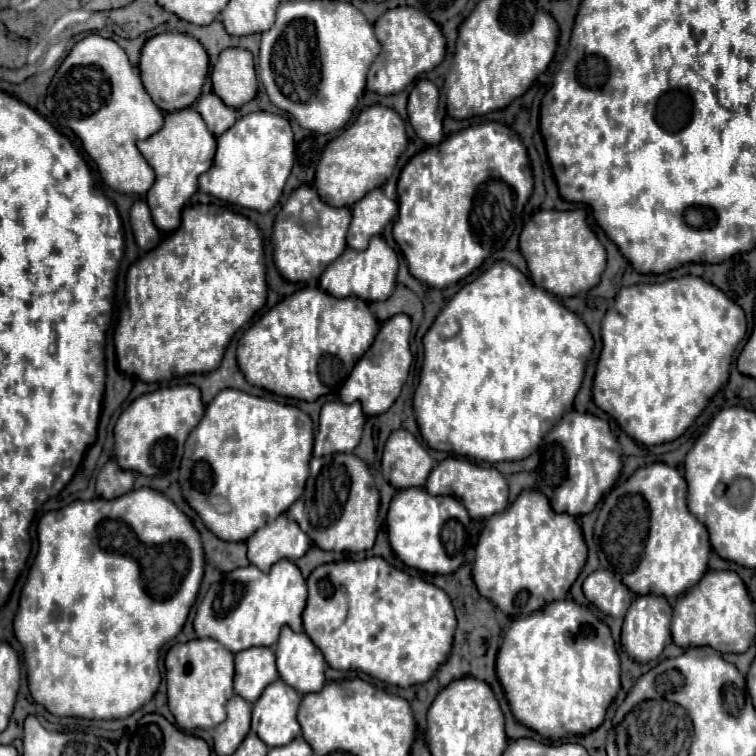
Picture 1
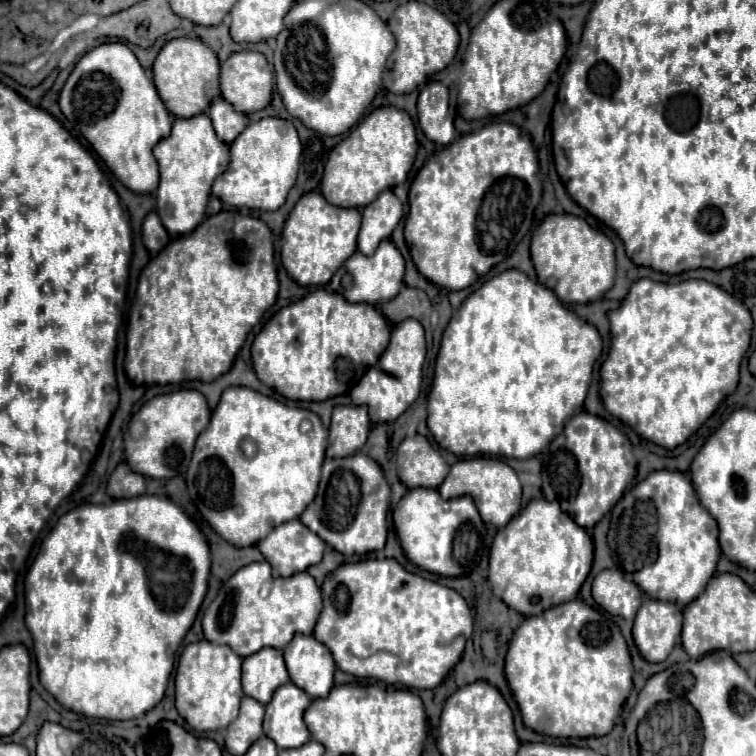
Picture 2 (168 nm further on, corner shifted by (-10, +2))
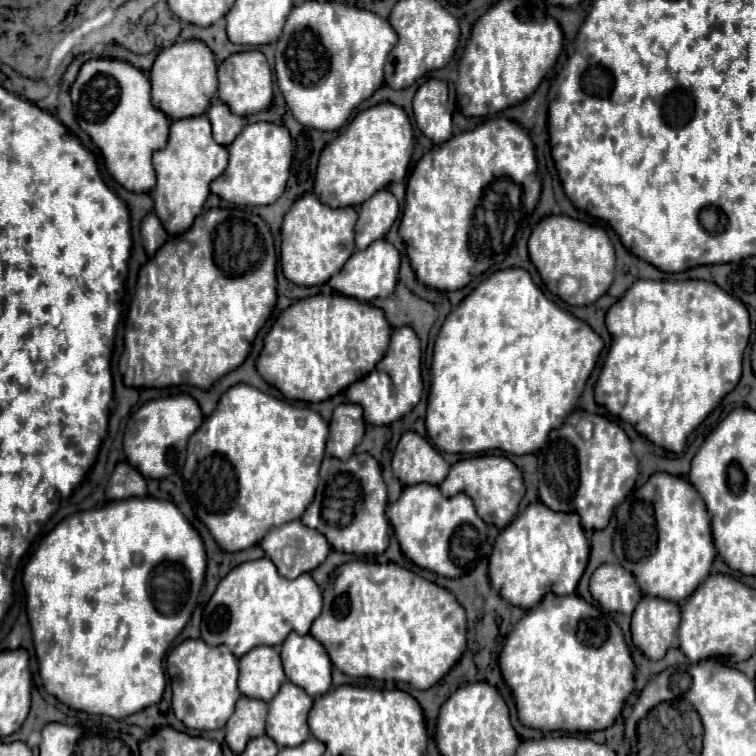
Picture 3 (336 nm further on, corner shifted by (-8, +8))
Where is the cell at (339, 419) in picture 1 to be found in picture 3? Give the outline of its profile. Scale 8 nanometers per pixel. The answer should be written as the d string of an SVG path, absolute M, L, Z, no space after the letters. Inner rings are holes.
M340 404L330 420L330 438L326 452L338 460L348 460L354 454L354 448L362 442L364 420L362 408L358 404Z

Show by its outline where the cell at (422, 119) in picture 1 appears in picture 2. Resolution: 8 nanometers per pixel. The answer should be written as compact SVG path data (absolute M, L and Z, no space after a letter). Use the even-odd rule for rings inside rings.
M428 82L418 96L418 124L437 148L450 144L457 132L449 114L449 92L442 82Z

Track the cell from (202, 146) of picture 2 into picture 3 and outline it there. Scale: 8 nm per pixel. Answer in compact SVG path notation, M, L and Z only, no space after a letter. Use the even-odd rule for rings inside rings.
M194 116L170 124L168 144L152 156L152 164L158 176L158 184L154 188L154 212L160 216L164 230L170 236L178 236L180 232L186 232L192 226L192 220L202 212L210 194L210 182L228 166L228 150L212 140L212 126L208 124L208 118Z

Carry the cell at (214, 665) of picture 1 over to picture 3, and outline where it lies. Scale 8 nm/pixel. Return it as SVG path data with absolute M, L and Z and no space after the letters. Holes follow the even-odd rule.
M202 638L184 640L166 656L166 672L172 684L172 710L176 718L190 730L218 730L234 712L234 704L240 698L238 690L238 660L226 646L208 646Z

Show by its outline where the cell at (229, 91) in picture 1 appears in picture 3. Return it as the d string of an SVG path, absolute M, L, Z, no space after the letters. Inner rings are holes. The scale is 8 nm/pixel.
M258 50L232 54L218 66L218 96L224 100L224 104L228 104L230 112L236 112L238 116L250 116L266 110L272 102L272 88L272 70L266 56Z

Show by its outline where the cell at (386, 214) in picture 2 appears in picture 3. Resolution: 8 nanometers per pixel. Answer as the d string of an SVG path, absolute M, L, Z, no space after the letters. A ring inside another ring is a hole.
M380 190L360 204L356 222L356 248L364 250L374 240L384 238L398 218L398 210L398 200L388 190Z

